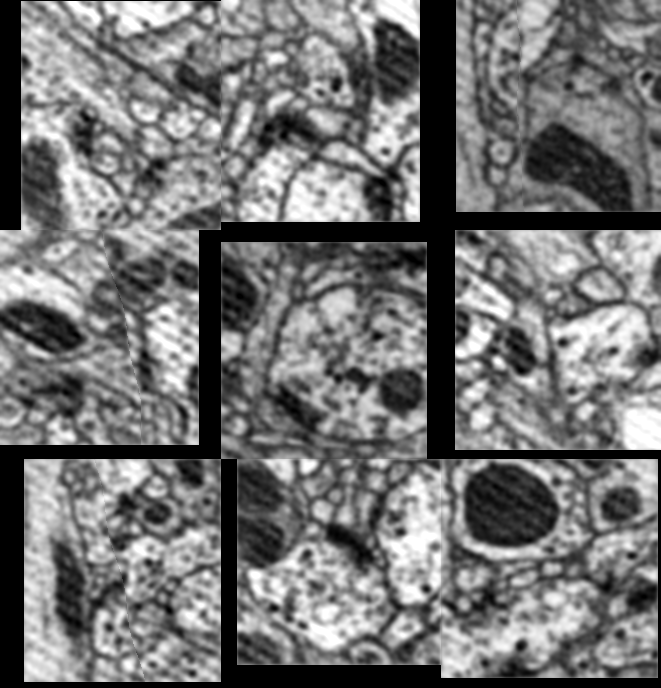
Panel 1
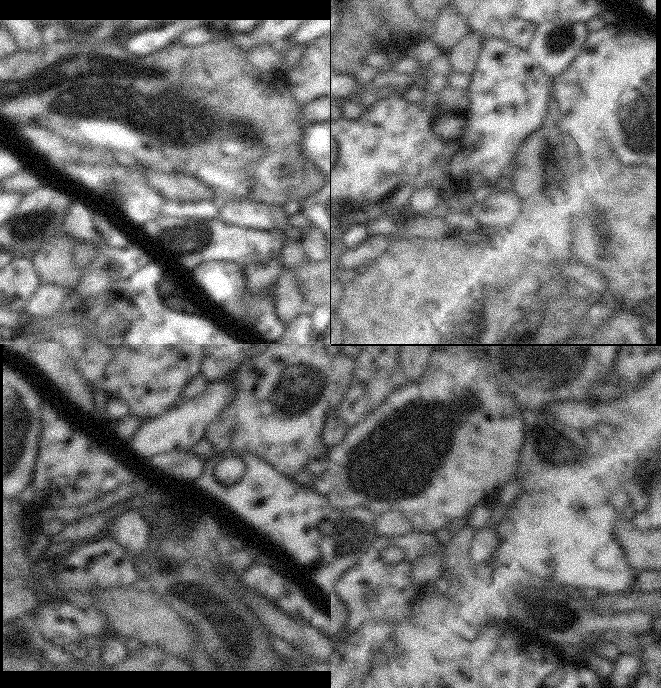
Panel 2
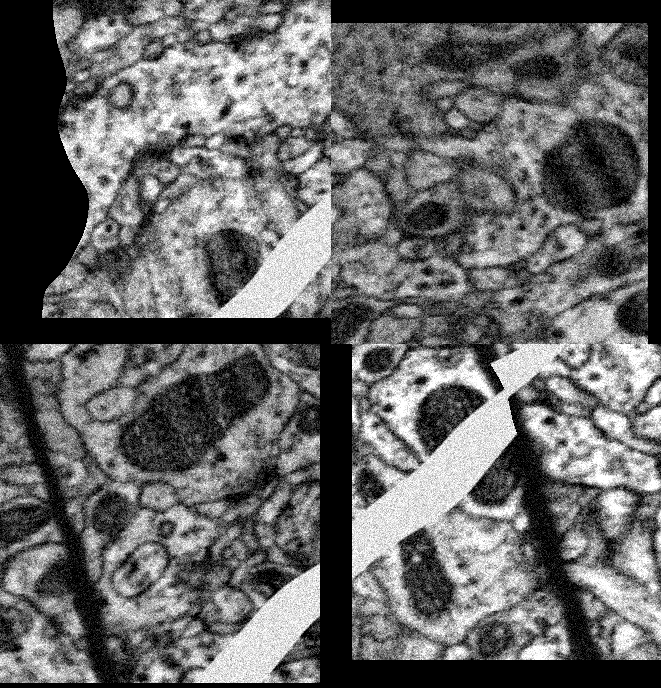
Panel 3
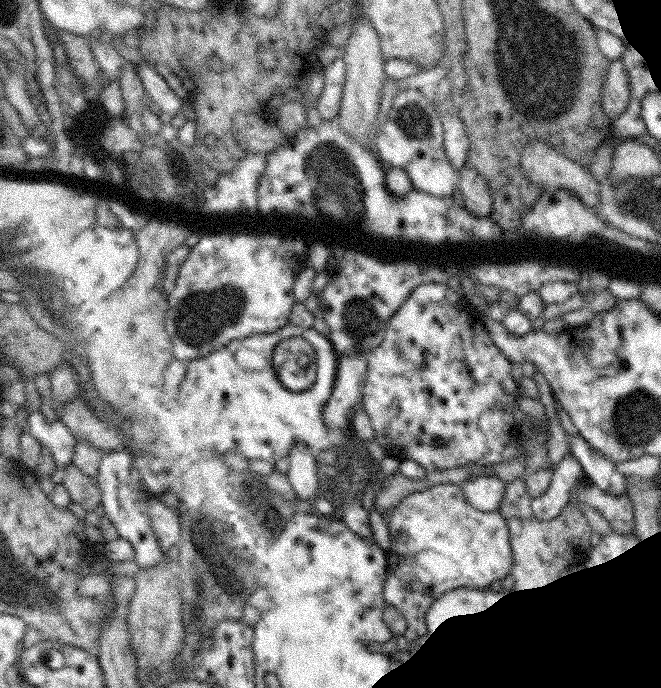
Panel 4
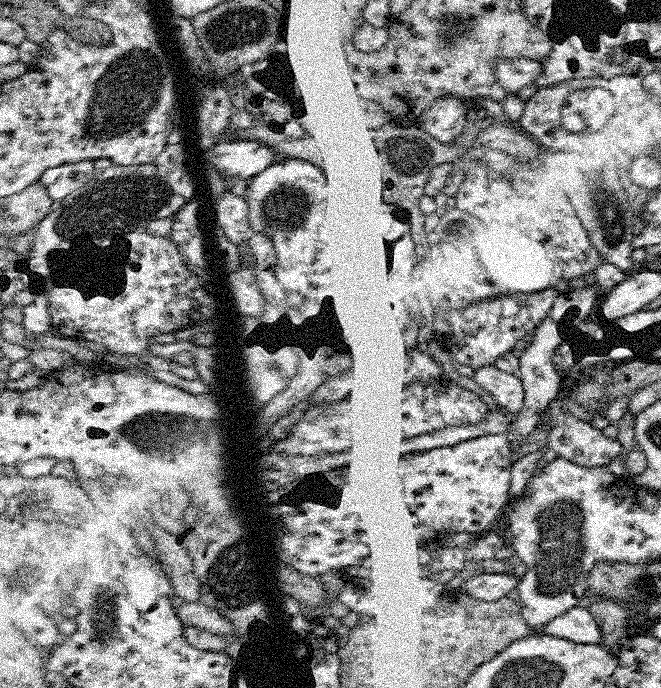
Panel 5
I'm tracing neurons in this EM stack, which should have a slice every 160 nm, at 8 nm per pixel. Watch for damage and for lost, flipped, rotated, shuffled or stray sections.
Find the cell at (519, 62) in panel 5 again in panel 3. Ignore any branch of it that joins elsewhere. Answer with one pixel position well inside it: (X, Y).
(311, 436)

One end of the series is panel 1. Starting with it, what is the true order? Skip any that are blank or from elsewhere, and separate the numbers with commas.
1, 4, 2, 3, 5

